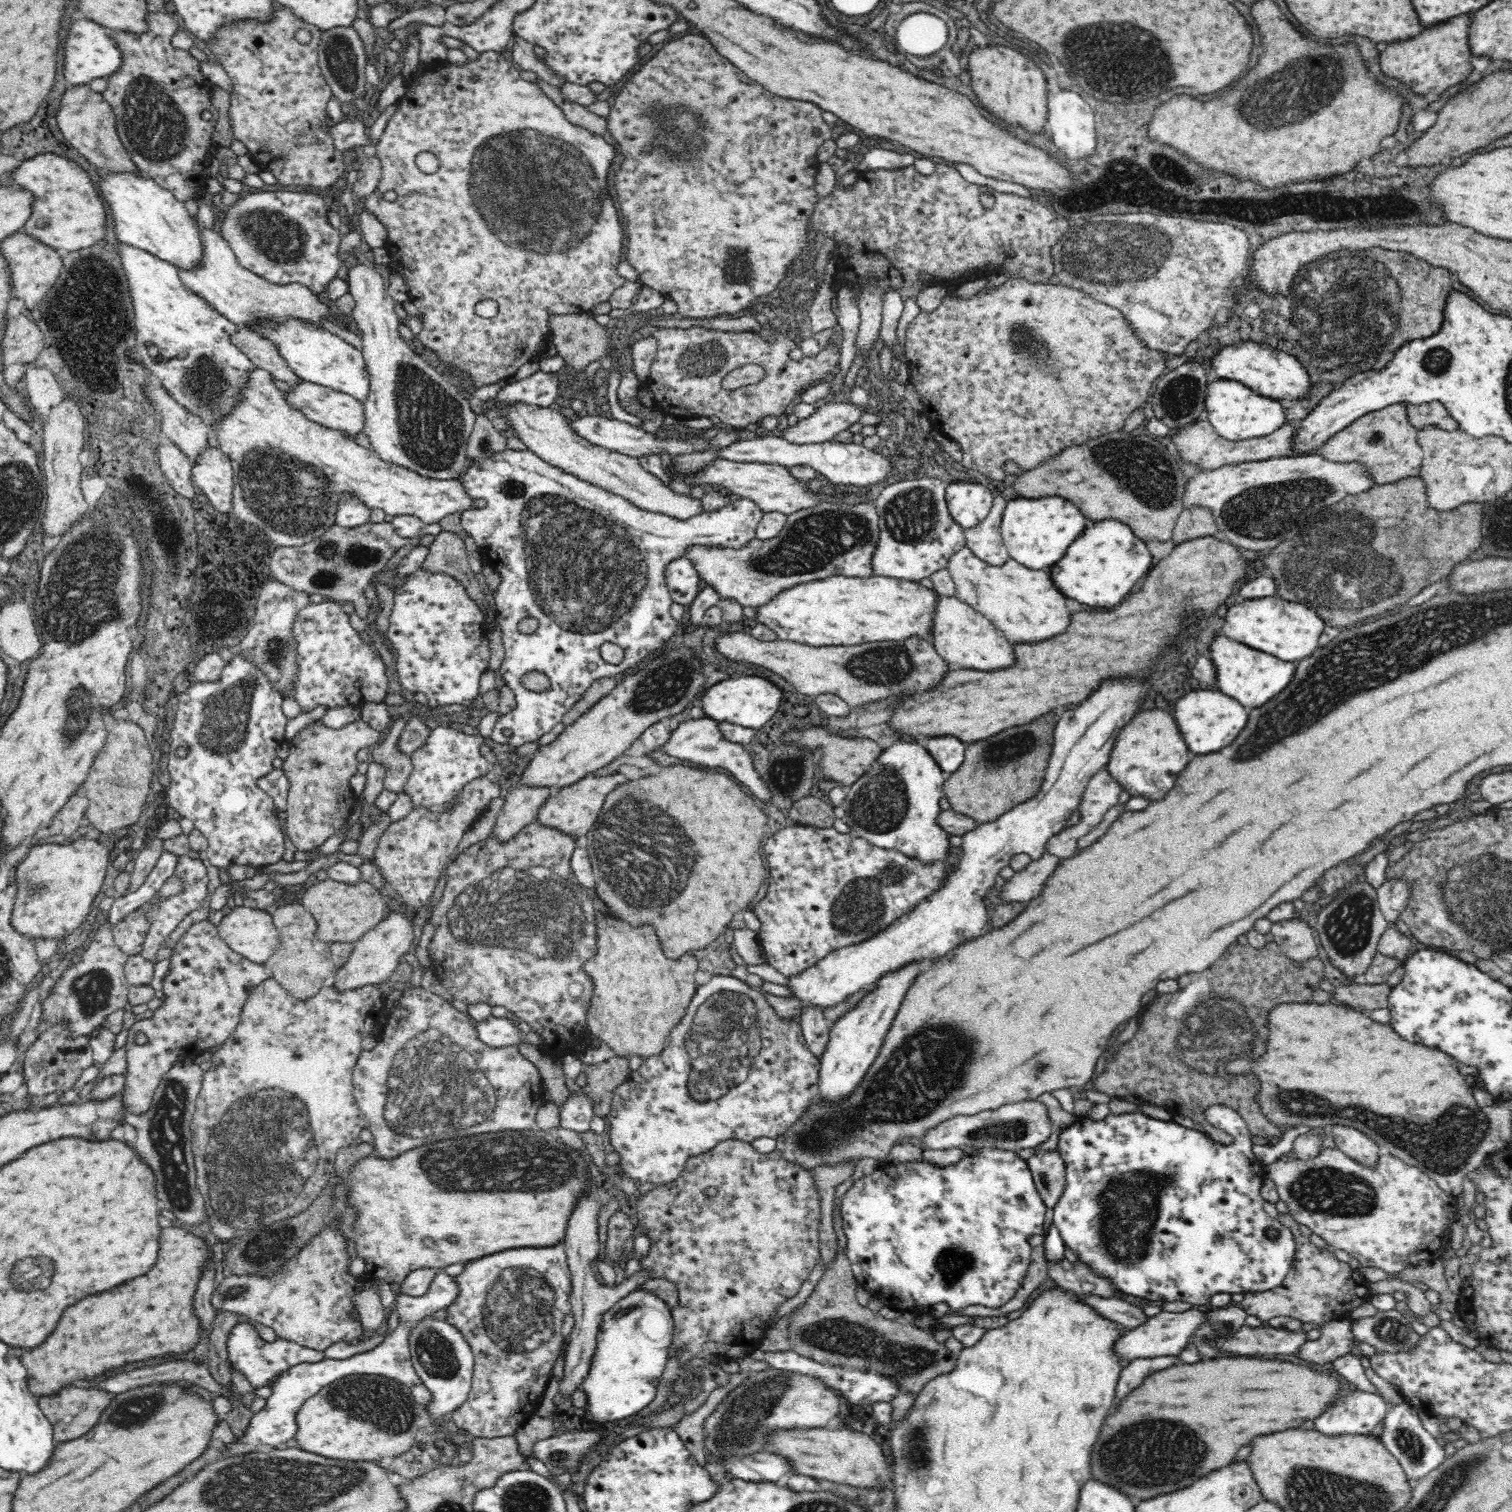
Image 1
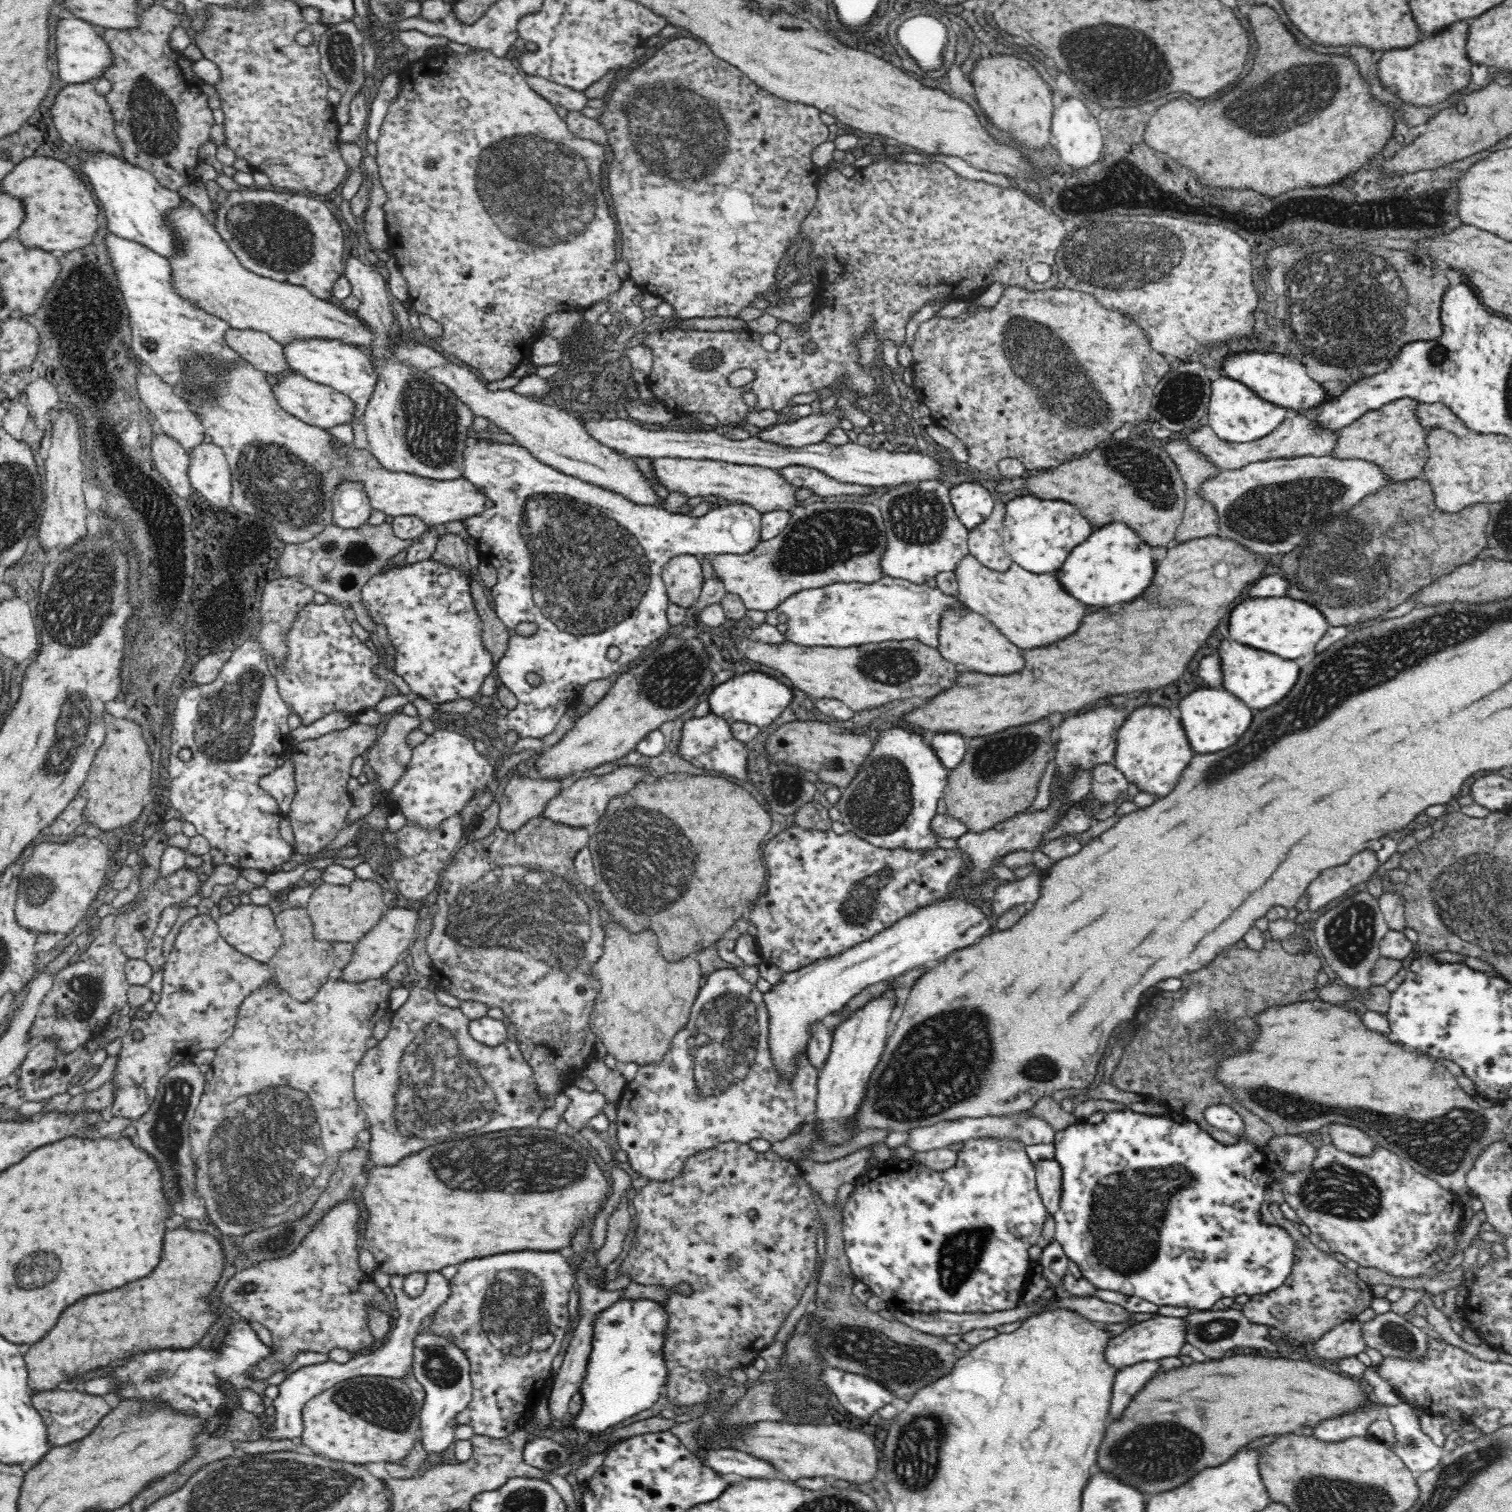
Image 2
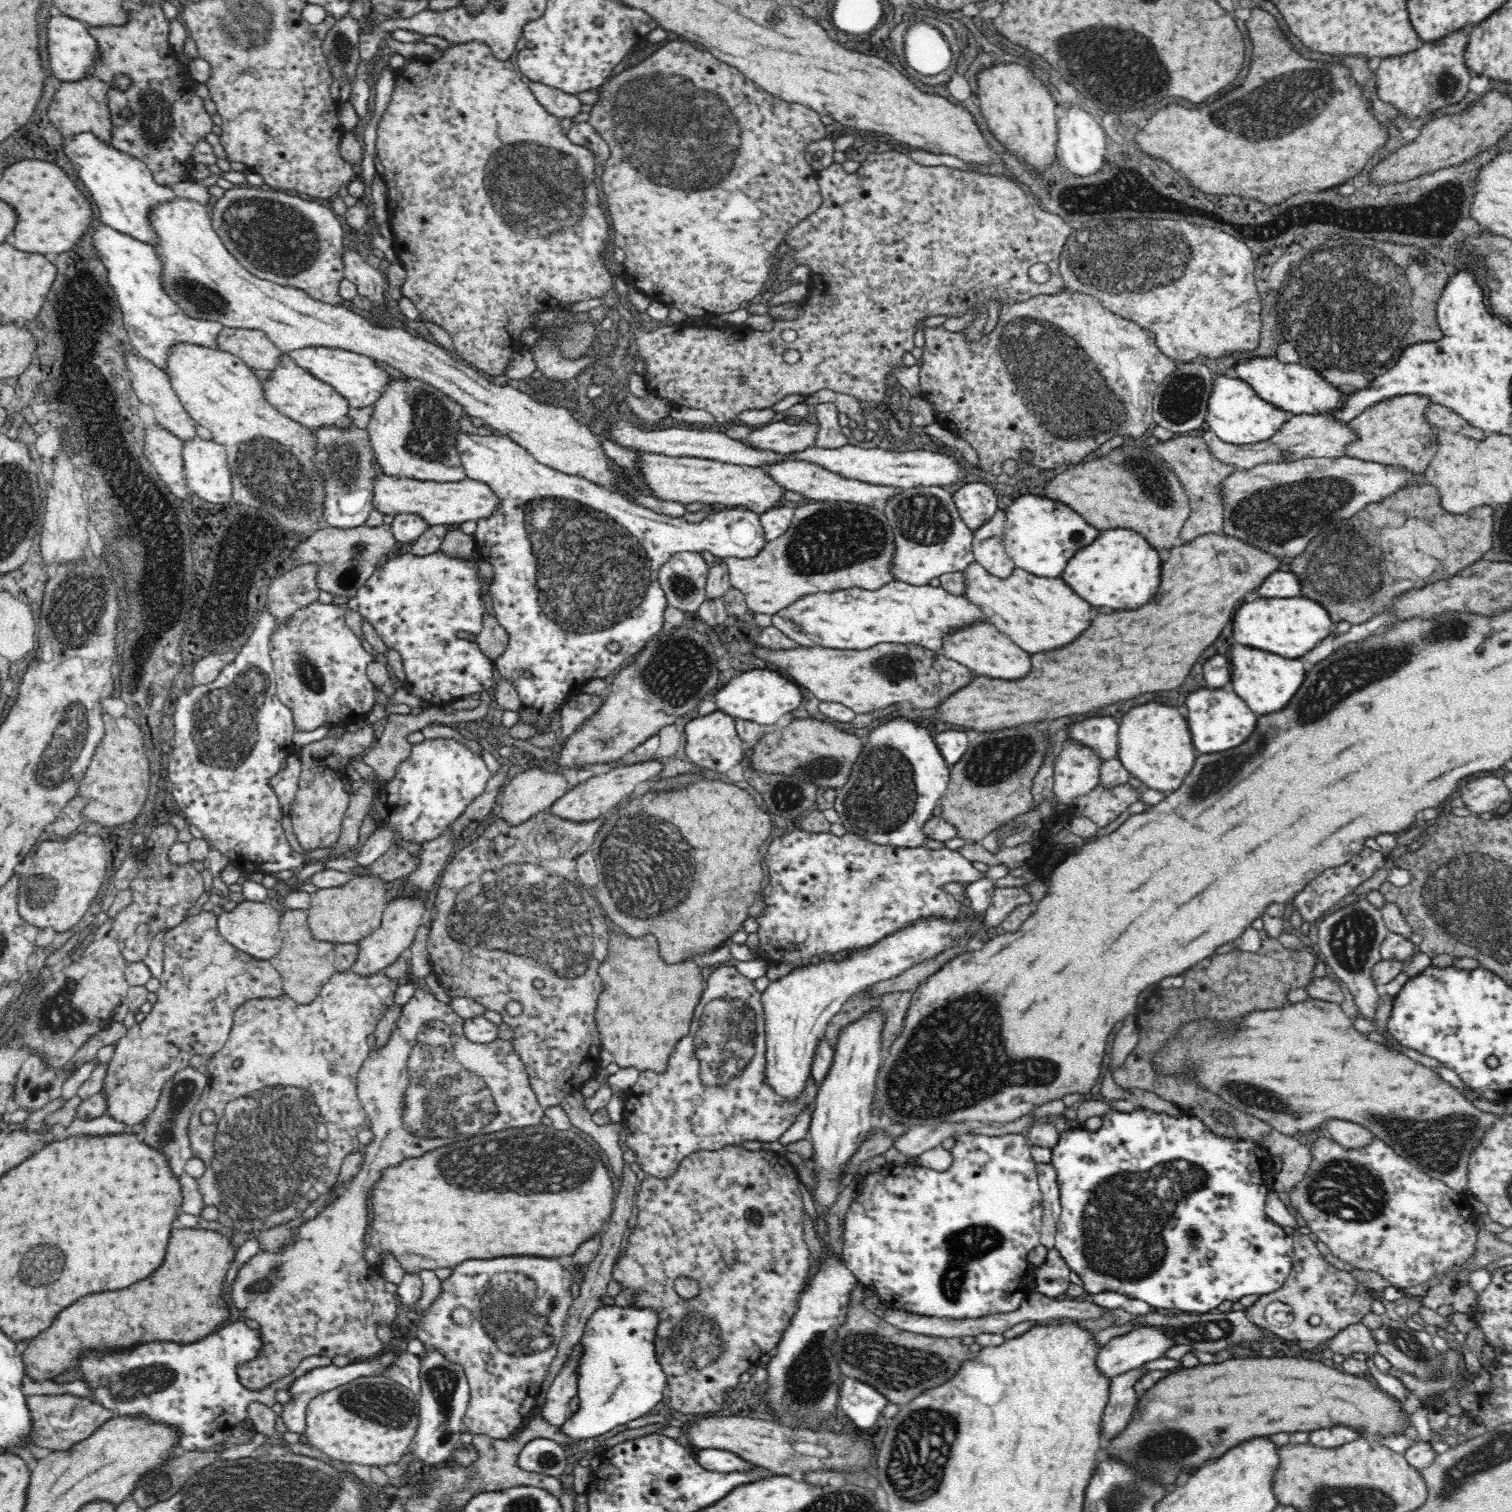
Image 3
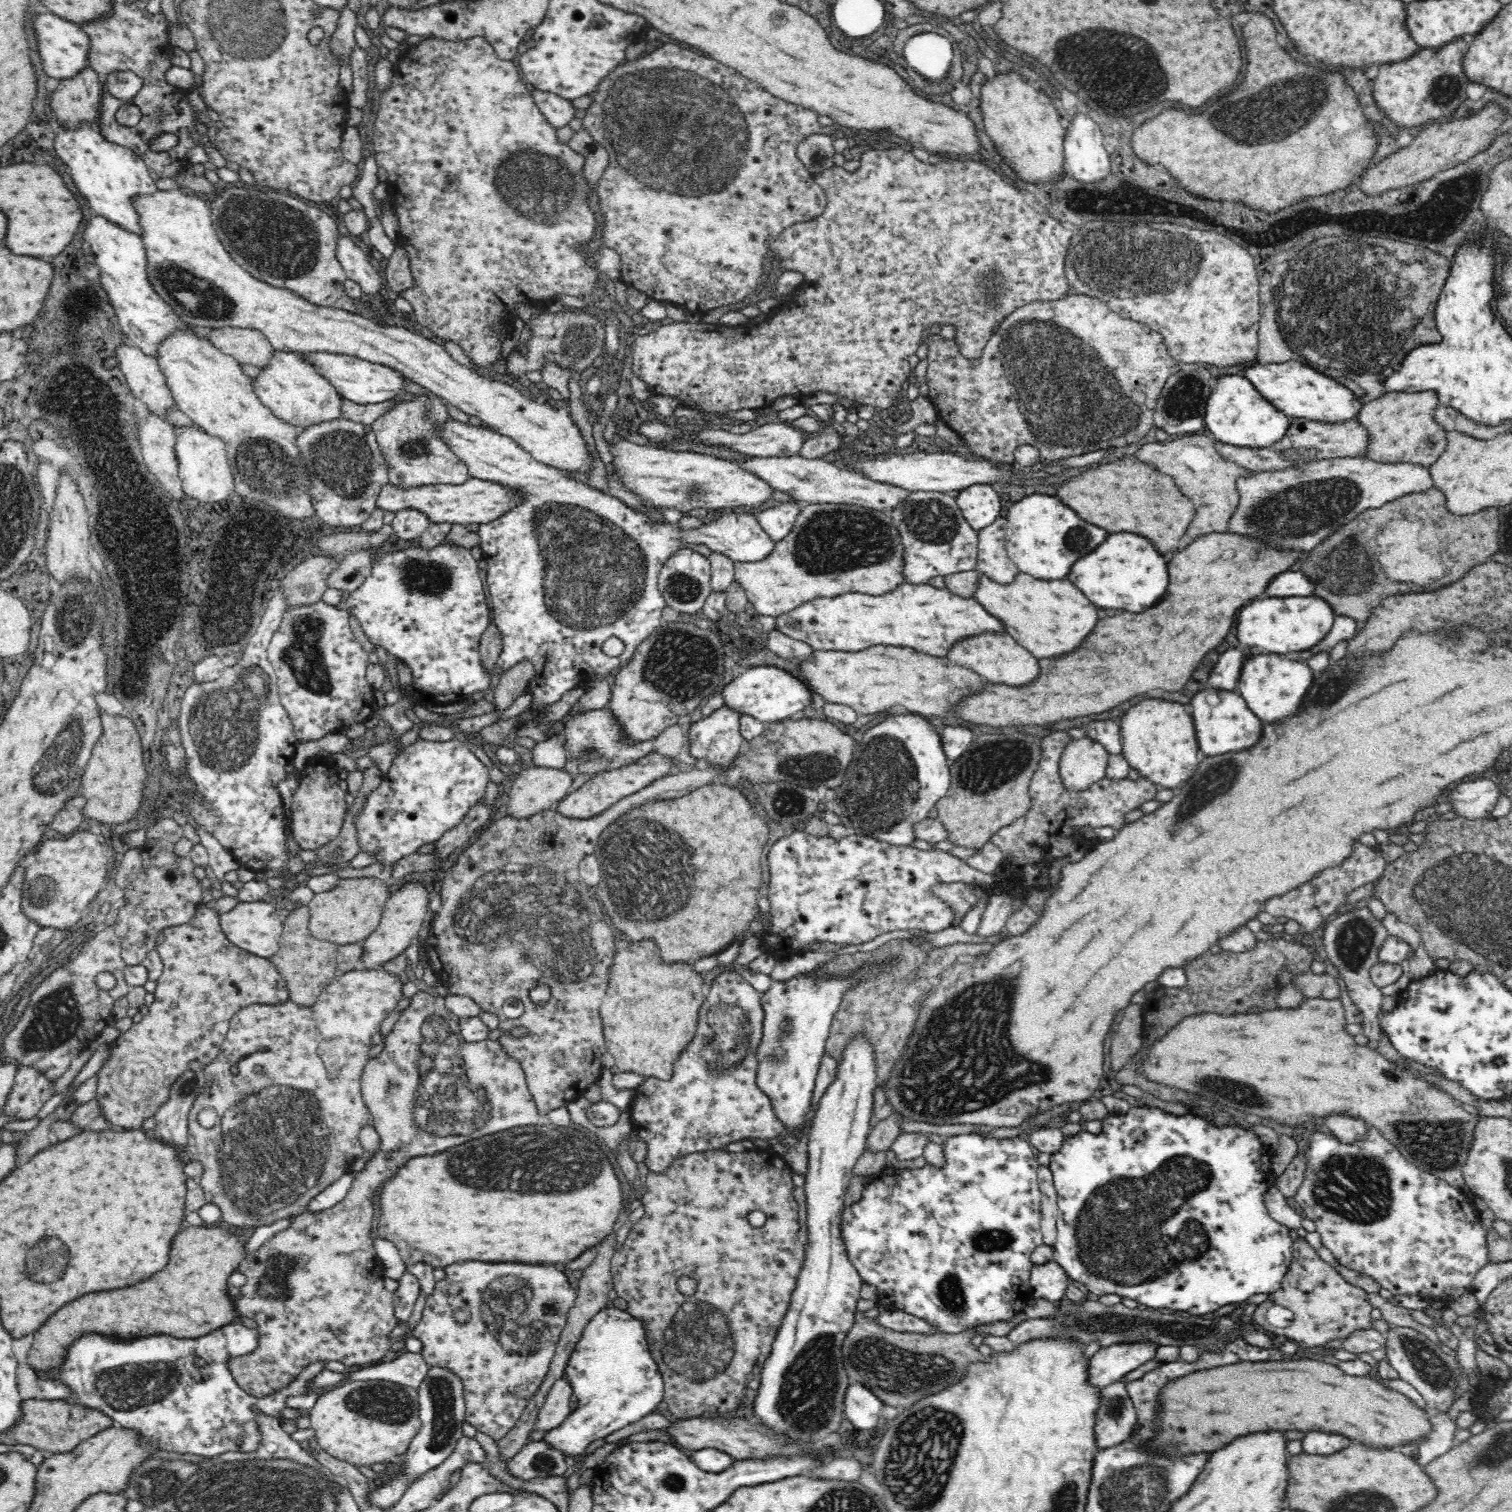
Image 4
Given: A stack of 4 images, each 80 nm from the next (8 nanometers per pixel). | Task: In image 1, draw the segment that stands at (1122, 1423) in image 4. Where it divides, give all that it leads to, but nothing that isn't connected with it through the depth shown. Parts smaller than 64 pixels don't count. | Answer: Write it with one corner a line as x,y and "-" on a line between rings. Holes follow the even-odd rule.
1167,1354
1150,1358
1138,1357
1132,1359
1122,1370
1118,1380
1118,1400
1126,1396
1132,1388
1136,1388
1147,1376
1153,1372
1182,1364
1179,1355

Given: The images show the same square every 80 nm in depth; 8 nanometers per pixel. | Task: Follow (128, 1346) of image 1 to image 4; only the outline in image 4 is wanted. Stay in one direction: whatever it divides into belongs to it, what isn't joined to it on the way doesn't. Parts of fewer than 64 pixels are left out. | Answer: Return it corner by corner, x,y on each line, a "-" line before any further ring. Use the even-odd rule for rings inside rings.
190,1226
180,1230
172,1240
168,1264
146,1282
114,1292
94,1292
74,1300
74,1304
68,1304
66,1308
60,1308
33,1333
27,1366
38,1374
52,1372
62,1367
70,1346
74,1346
76,1340
92,1334
112,1340
134,1340
156,1334
192,1340
210,1334
238,1316
234,1314
236,1310
230,1312
230,1300
226,1300
226,1280
245,1256
244,1243
234,1233
224,1232
222,1227

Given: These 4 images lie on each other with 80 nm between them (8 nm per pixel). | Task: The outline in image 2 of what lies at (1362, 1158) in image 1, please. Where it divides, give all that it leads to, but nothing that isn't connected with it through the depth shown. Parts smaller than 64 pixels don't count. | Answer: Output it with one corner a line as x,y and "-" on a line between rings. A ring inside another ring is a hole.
1332,1124
1328,1126
1332,1144
1341,1152
1346,1152
1359,1158
1367,1158
1374,1155
1377,1150
1376,1141
1366,1133
1349,1125

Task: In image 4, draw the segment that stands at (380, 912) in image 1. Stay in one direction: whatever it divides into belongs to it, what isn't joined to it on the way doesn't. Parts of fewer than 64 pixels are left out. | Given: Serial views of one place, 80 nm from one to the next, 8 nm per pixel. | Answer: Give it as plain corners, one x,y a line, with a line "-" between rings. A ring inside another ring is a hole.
374,877
342,879
338,886
314,893
307,908
310,914
308,928
314,938
330,941
335,946
360,943
376,930
383,916
384,902
391,888

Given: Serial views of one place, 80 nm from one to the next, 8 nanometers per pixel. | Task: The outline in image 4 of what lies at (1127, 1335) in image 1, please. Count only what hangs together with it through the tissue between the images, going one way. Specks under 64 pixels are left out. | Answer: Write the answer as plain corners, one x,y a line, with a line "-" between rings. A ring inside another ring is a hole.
1124,1341
1098,1349
1090,1358
1090,1381
1104,1388
1156,1356
1158,1341

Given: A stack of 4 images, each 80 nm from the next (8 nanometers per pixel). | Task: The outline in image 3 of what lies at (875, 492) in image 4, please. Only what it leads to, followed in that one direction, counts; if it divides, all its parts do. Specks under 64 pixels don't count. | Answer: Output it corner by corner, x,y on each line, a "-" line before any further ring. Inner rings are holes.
786,460
774,466
762,466
782,484
786,490
794,491
805,496
806,501
848,501
867,506
873,506
875,502
885,502
895,493
895,487
890,486
874,486
857,480
843,479
841,476
828,472
825,468
820,468
809,462
798,462
797,460

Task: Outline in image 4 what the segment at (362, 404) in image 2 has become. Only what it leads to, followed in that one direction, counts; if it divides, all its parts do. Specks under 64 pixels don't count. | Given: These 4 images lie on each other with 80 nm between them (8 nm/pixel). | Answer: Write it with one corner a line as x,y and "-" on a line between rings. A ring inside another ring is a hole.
324,351
305,352
303,362
311,364
338,391
340,396
354,404
376,404
392,398
398,391
404,391
406,378
383,364
364,360
346,353

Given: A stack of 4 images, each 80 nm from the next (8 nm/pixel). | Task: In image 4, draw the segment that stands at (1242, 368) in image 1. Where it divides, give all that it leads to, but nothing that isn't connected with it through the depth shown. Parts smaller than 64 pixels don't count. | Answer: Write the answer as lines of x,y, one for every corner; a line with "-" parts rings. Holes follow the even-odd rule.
1297,358
1284,363
1250,363
1240,374
1254,385
1263,399
1291,418
1306,417
1306,419
1318,421
1341,421
1354,419
1362,408
1360,399
1344,384
1338,384
1332,377
1306,366

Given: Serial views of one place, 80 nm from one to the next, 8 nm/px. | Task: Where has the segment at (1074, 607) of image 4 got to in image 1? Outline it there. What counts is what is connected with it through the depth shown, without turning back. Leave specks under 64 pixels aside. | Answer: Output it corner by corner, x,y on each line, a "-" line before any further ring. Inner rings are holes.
967,543
960,545
948,557
945,568
955,584
955,595
990,621
1010,642
1032,642
1050,638
1068,624
1066,598
1054,588
1048,572
1025,567
1012,557
1001,565
979,559

